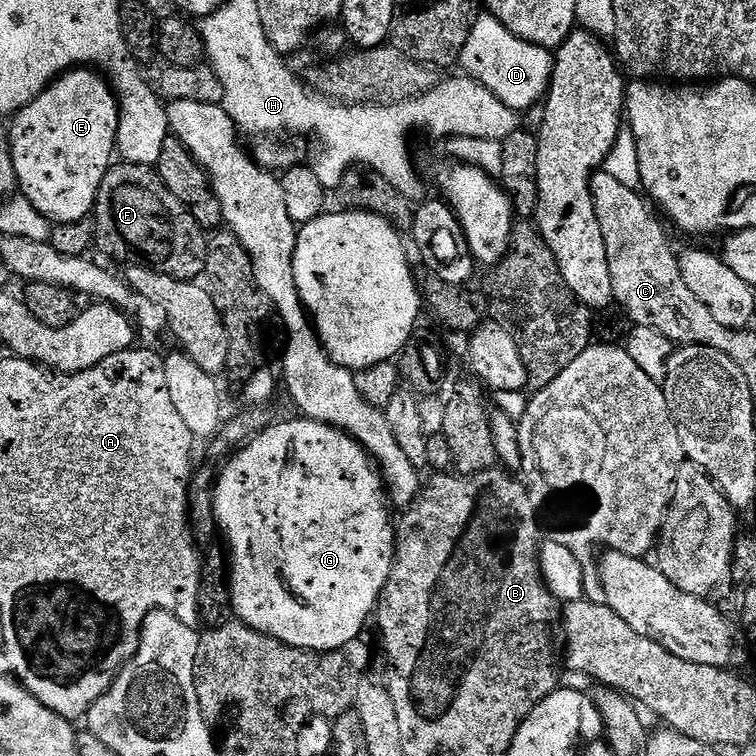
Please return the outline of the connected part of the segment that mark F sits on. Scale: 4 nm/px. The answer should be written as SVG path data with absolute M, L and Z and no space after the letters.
M113 163L102 178L102 186L96 195L94 209L96 224L95 247L113 257L124 266L152 268L179 280L196 280L205 275L208 267L209 233L196 221L194 214L162 182L159 171L147 164Z

